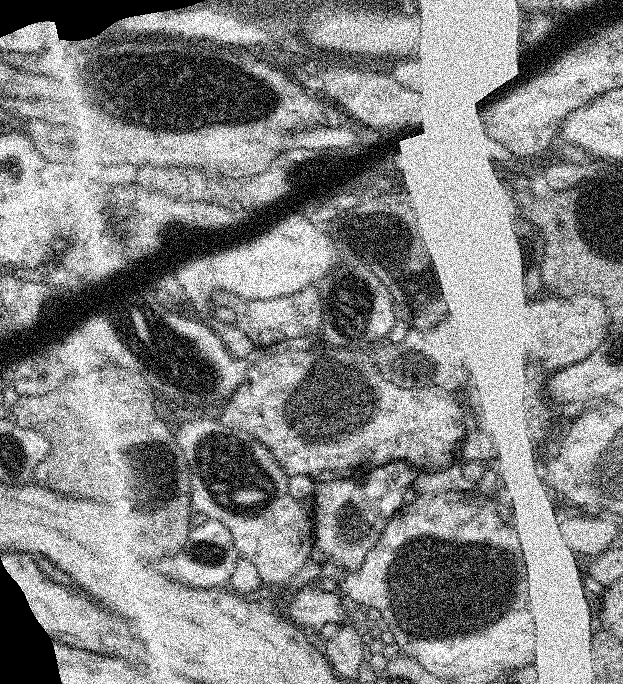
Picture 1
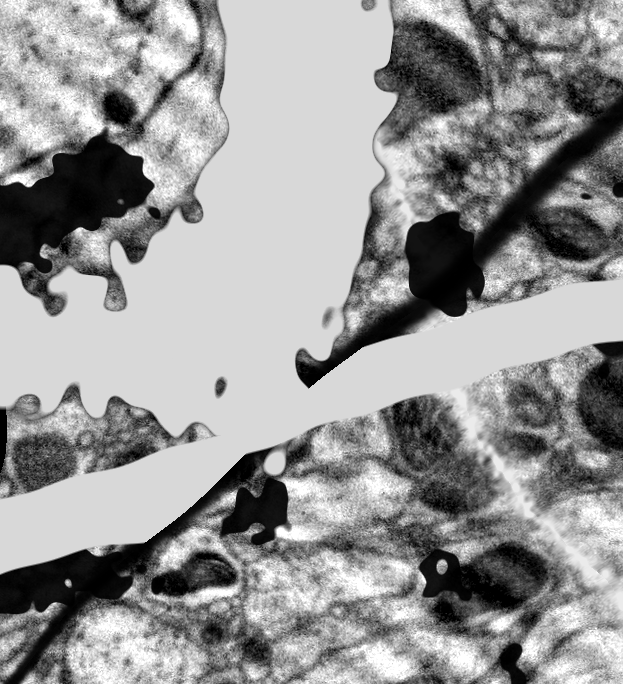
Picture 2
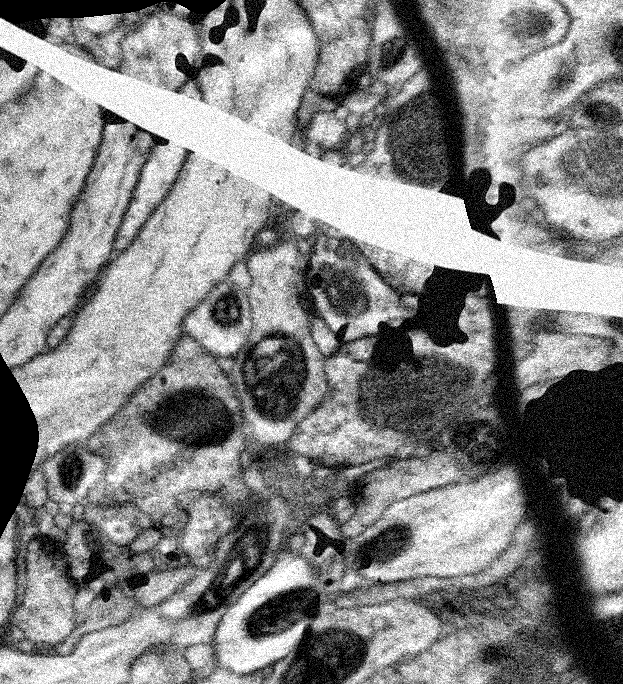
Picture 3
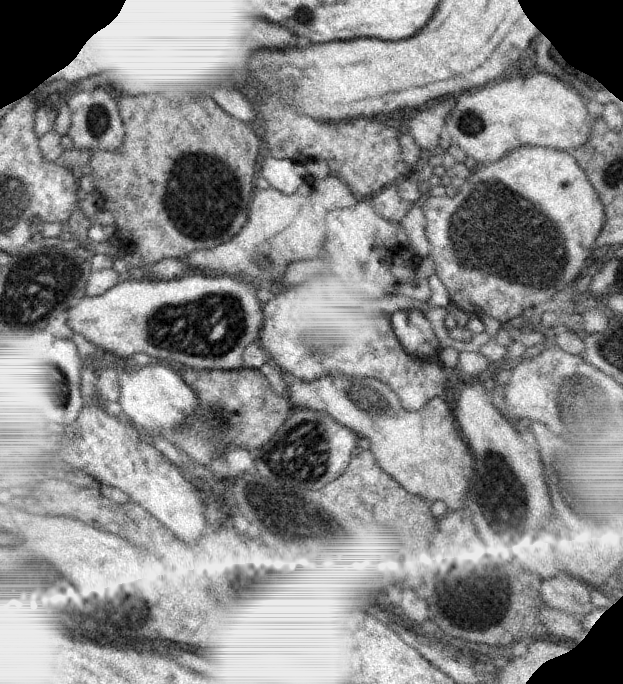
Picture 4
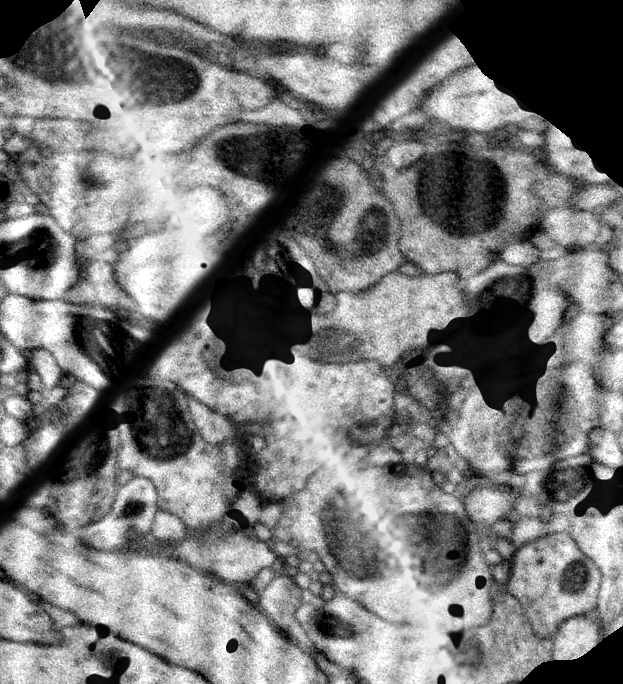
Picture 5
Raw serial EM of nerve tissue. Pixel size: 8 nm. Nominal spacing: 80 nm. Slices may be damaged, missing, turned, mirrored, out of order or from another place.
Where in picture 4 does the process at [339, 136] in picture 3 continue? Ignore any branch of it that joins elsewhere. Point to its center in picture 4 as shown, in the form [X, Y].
[427, 128]

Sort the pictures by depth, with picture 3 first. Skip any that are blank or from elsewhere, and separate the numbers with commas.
3, 1, 5, 2, 4

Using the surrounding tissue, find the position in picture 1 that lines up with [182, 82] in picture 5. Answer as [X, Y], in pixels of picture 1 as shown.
[267, 103]

